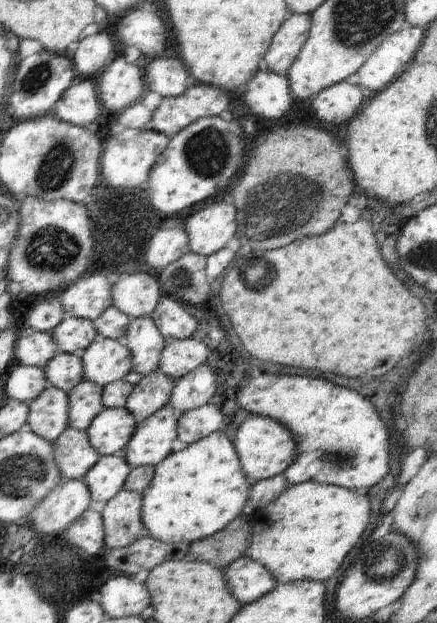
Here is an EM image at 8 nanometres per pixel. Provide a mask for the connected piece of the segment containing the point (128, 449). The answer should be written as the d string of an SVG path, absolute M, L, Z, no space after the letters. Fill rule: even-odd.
M167 405L138 423L122 453L131 468L155 467L172 453L171 443L177 437L173 413L174 409Z

